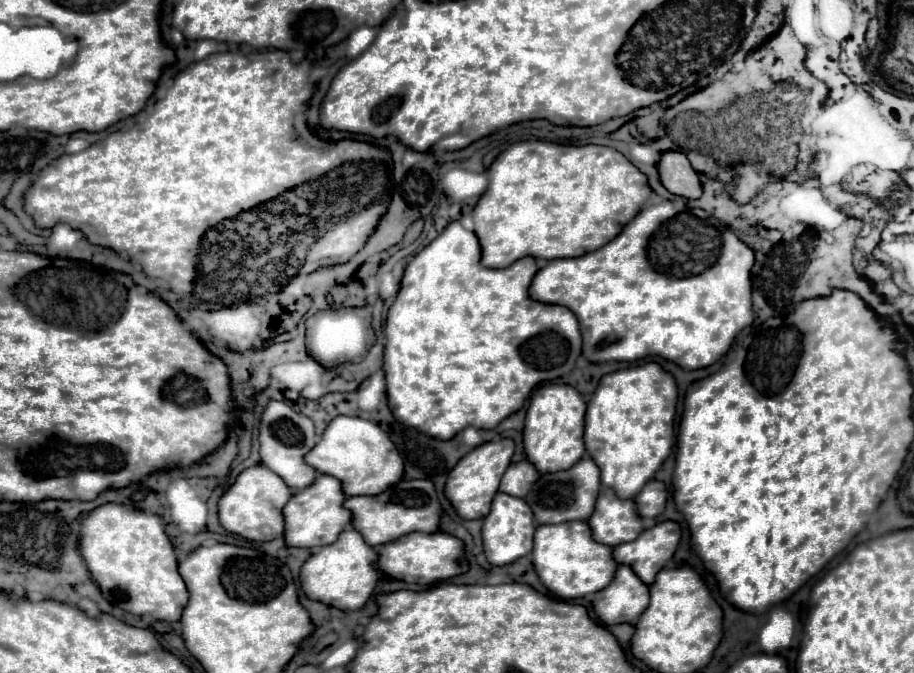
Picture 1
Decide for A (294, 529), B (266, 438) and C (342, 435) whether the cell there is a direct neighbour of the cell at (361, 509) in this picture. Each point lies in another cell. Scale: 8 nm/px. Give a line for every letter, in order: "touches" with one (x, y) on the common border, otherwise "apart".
A: touches (349, 510)
B: apart
C: touches (375, 494)

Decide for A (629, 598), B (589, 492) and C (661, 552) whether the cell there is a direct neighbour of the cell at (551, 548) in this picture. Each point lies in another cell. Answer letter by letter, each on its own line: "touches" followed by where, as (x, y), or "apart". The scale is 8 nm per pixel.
A: touches (607, 583)
B: touches (562, 522)
C: touches (613, 556)

